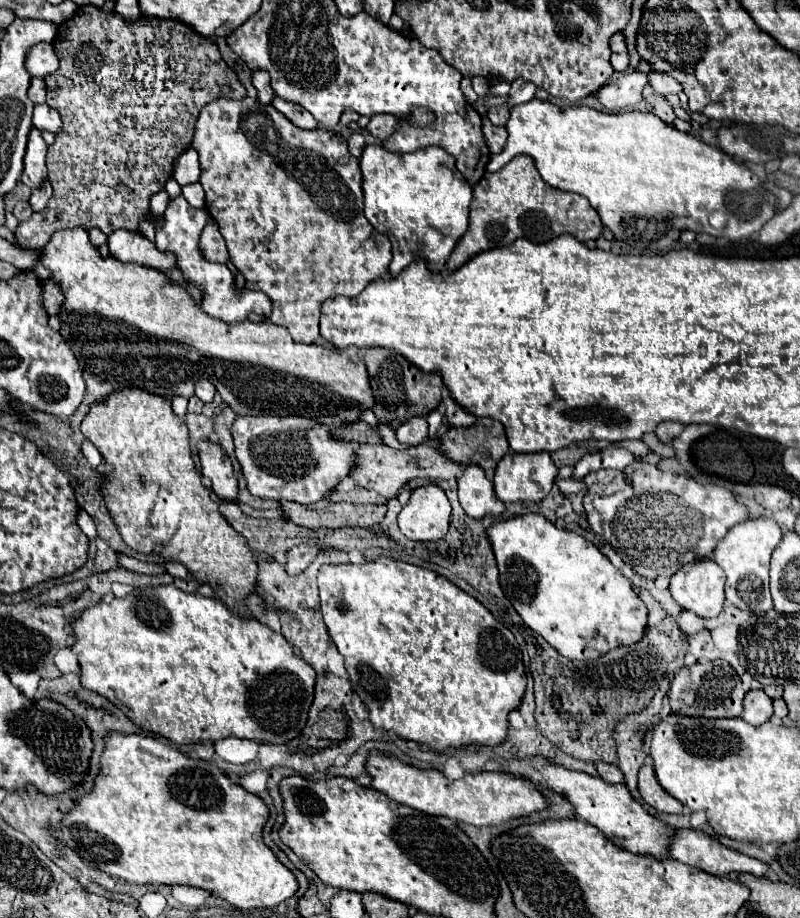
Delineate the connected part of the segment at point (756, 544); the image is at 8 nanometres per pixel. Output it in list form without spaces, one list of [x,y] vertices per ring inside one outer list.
[[[750,518],[736,524],[714,550],[714,562],[726,572],[726,600],[730,600],[740,610],[768,612],[772,608],[772,598],[768,590],[768,566],[770,554],[780,544],[782,532],[772,518]]]

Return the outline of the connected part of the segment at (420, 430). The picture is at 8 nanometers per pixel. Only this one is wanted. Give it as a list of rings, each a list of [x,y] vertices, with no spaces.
[[[426,418],[408,420],[406,424],[400,424],[400,428],[396,430],[396,438],[398,438],[400,444],[406,444],[406,446],[418,446],[418,444],[422,444],[424,438],[428,438]]]

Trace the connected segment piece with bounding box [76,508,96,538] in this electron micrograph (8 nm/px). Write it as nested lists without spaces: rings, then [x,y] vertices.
[[[78,508],[78,516],[76,516],[76,522],[78,522],[80,530],[82,530],[82,532],[84,532],[88,538],[94,538],[94,536],[96,536],[96,526],[94,526],[92,518],[90,518],[86,512],[82,512],[82,508]]]

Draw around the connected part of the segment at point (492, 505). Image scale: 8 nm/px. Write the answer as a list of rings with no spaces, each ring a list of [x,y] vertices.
[[[476,464],[464,468],[462,478],[458,480],[458,498],[464,512],[472,518],[498,516],[504,512],[504,504],[496,498],[492,482]]]

